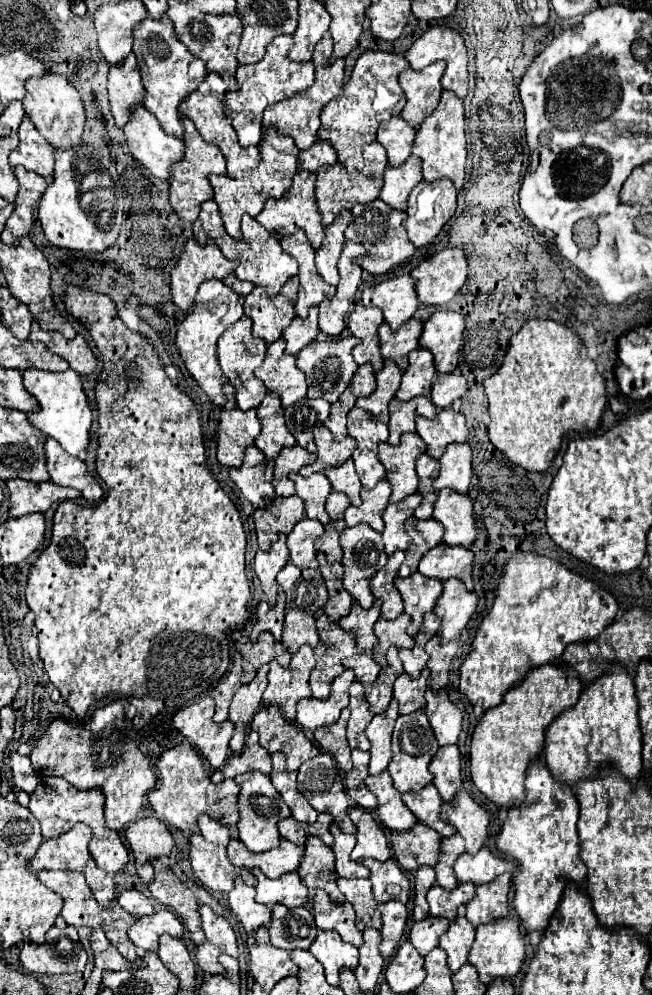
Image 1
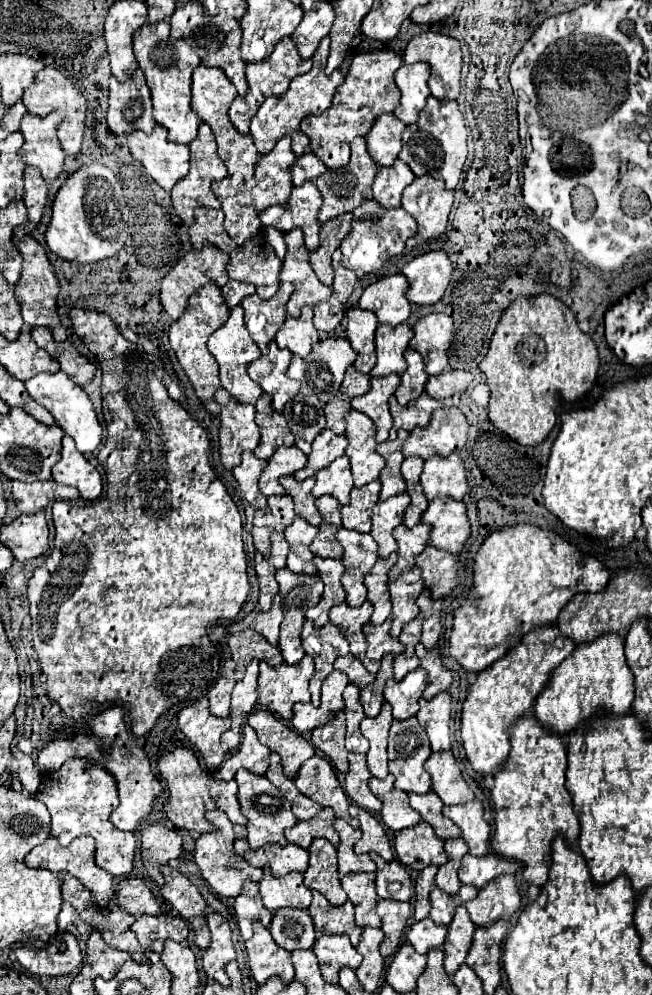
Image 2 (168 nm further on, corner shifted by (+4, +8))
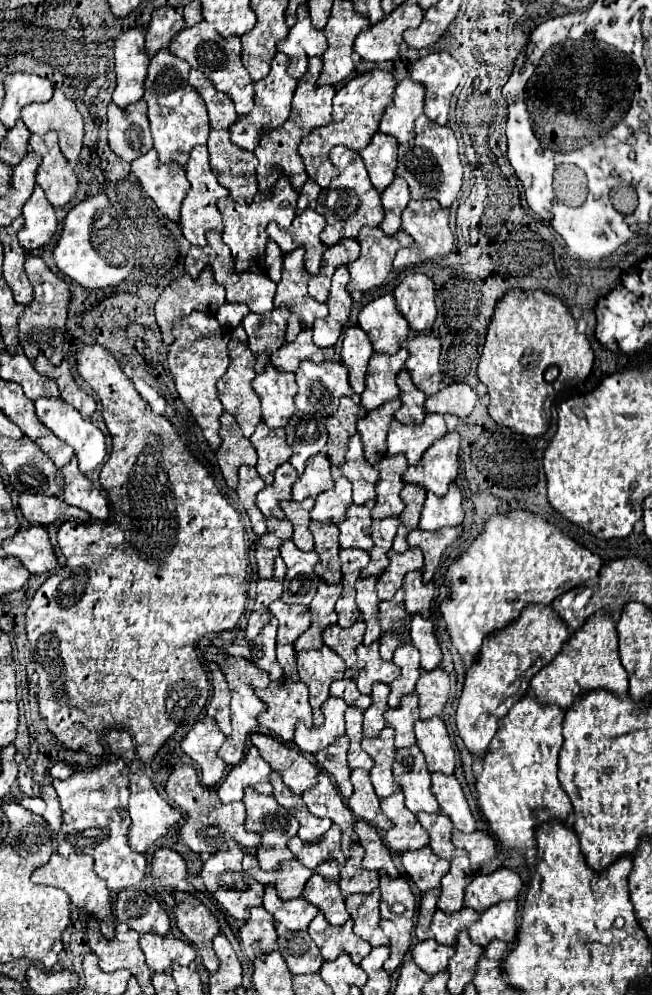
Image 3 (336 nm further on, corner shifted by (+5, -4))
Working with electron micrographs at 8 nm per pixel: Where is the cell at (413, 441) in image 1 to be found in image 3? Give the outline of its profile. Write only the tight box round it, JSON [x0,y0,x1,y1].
[372,456,408,518]

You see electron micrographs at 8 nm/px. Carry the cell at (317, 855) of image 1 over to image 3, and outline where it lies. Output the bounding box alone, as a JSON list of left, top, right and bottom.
[302,860,350,924]

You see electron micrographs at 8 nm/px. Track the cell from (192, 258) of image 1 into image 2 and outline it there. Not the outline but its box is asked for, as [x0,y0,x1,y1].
[161,244,229,320]

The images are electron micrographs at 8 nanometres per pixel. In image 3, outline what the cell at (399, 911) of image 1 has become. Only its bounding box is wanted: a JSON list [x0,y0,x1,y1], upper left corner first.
[380,916,414,974]

